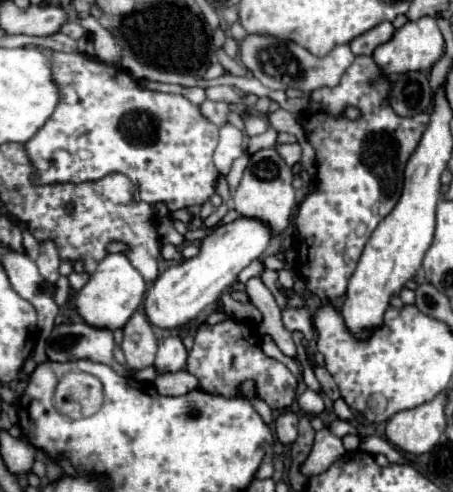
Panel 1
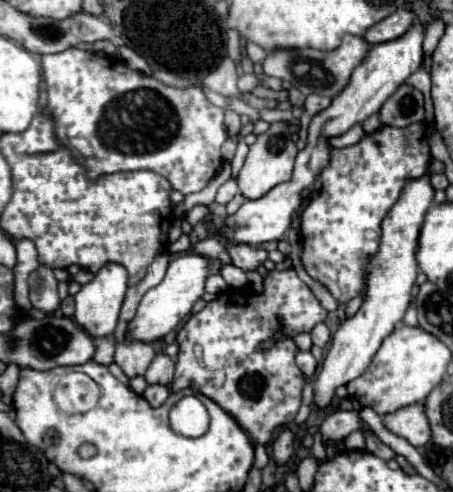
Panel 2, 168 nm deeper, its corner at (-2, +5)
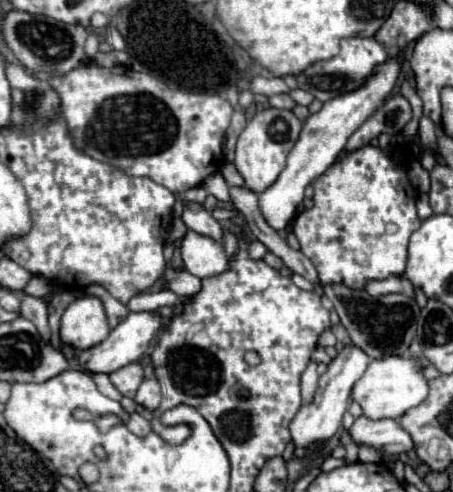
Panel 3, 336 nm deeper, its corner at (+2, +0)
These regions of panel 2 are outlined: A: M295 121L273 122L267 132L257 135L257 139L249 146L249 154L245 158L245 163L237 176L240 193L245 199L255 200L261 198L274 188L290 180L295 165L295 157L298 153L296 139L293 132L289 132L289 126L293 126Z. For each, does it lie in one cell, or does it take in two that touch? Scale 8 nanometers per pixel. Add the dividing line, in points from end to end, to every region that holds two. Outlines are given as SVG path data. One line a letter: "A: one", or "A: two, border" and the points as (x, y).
A: one

